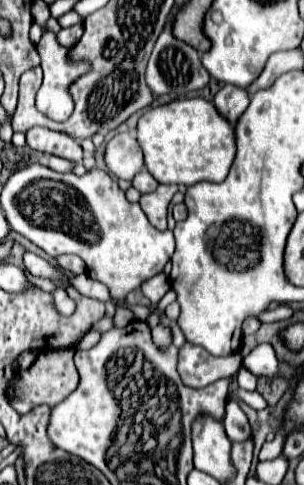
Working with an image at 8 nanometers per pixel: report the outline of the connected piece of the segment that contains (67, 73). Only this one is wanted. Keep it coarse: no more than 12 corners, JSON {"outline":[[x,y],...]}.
{"outline":[[53,31],[37,43],[43,85],[36,107],[53,121],[73,113],[69,83],[89,61],[69,59]]}

